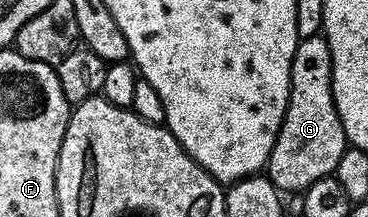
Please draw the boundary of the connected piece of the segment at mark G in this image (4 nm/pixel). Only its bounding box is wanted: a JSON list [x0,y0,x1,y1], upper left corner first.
[267,36,347,191]

